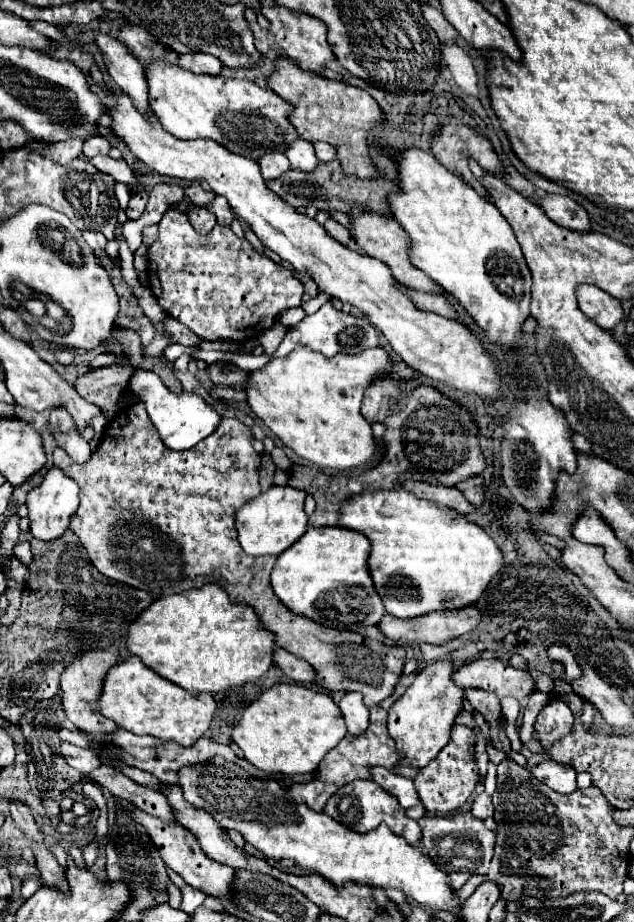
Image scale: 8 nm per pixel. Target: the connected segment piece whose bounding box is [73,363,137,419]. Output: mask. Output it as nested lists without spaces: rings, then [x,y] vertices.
[[[115,363],[107,367],[99,367],[89,371],[75,381],[75,389],[79,395],[95,405],[99,405],[107,419],[115,417],[117,413],[117,395],[121,397],[123,389],[127,387],[129,379],[135,375],[137,367],[129,363]]]

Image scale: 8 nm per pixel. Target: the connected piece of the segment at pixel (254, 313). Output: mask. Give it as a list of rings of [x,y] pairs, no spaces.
[[[169,209],[159,221],[157,241],[147,251],[149,257],[149,285],[165,313],[187,325],[199,339],[207,341],[235,341],[245,343],[257,339],[269,329],[277,317],[291,307],[301,305],[303,283],[287,267],[271,261],[261,251],[253,249],[247,239],[237,237],[229,227],[215,225],[209,235],[197,235],[185,213]]]

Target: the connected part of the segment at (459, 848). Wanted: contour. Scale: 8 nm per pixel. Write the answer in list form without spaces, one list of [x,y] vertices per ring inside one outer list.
[[[459,815],[457,819],[447,817],[425,817],[421,819],[425,851],[433,863],[447,873],[455,889],[461,889],[471,875],[485,875],[493,857],[495,835],[483,825],[483,821],[473,821],[473,817]]]

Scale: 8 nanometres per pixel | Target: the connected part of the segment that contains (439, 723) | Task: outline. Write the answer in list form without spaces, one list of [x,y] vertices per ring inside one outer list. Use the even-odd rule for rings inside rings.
[[[439,659],[423,667],[415,681],[407,687],[405,695],[399,697],[389,709],[389,735],[395,739],[397,749],[405,755],[395,769],[397,775],[413,779],[417,769],[425,767],[429,759],[437,757],[437,753],[449,743],[451,727],[455,725],[455,717],[463,711],[465,701],[465,691],[451,679],[453,673],[455,663],[449,659]]]

